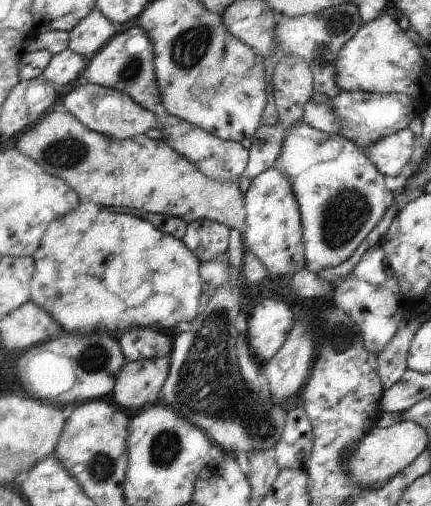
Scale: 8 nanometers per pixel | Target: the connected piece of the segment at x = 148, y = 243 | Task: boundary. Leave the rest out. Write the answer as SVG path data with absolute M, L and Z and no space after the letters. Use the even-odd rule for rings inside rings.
M79 204L73 212L67 212L64 216L55 218L52 224L49 224L49 227L46 228L41 246L38 246L37 252L33 252L31 258L34 261L34 275L30 284L30 302L37 304L39 308L43 308L61 326L63 333L83 335L92 334L93 332L109 332L112 335L118 335L135 328L151 328L171 333L181 322L195 320L201 310L202 283L199 275L201 262L195 257L195 254L185 247L181 238L160 232L148 221L134 215L116 212L114 208L95 208L93 204ZM111 274L113 274L113 292L107 286L103 286L103 282L107 284L107 276L111 276Z

